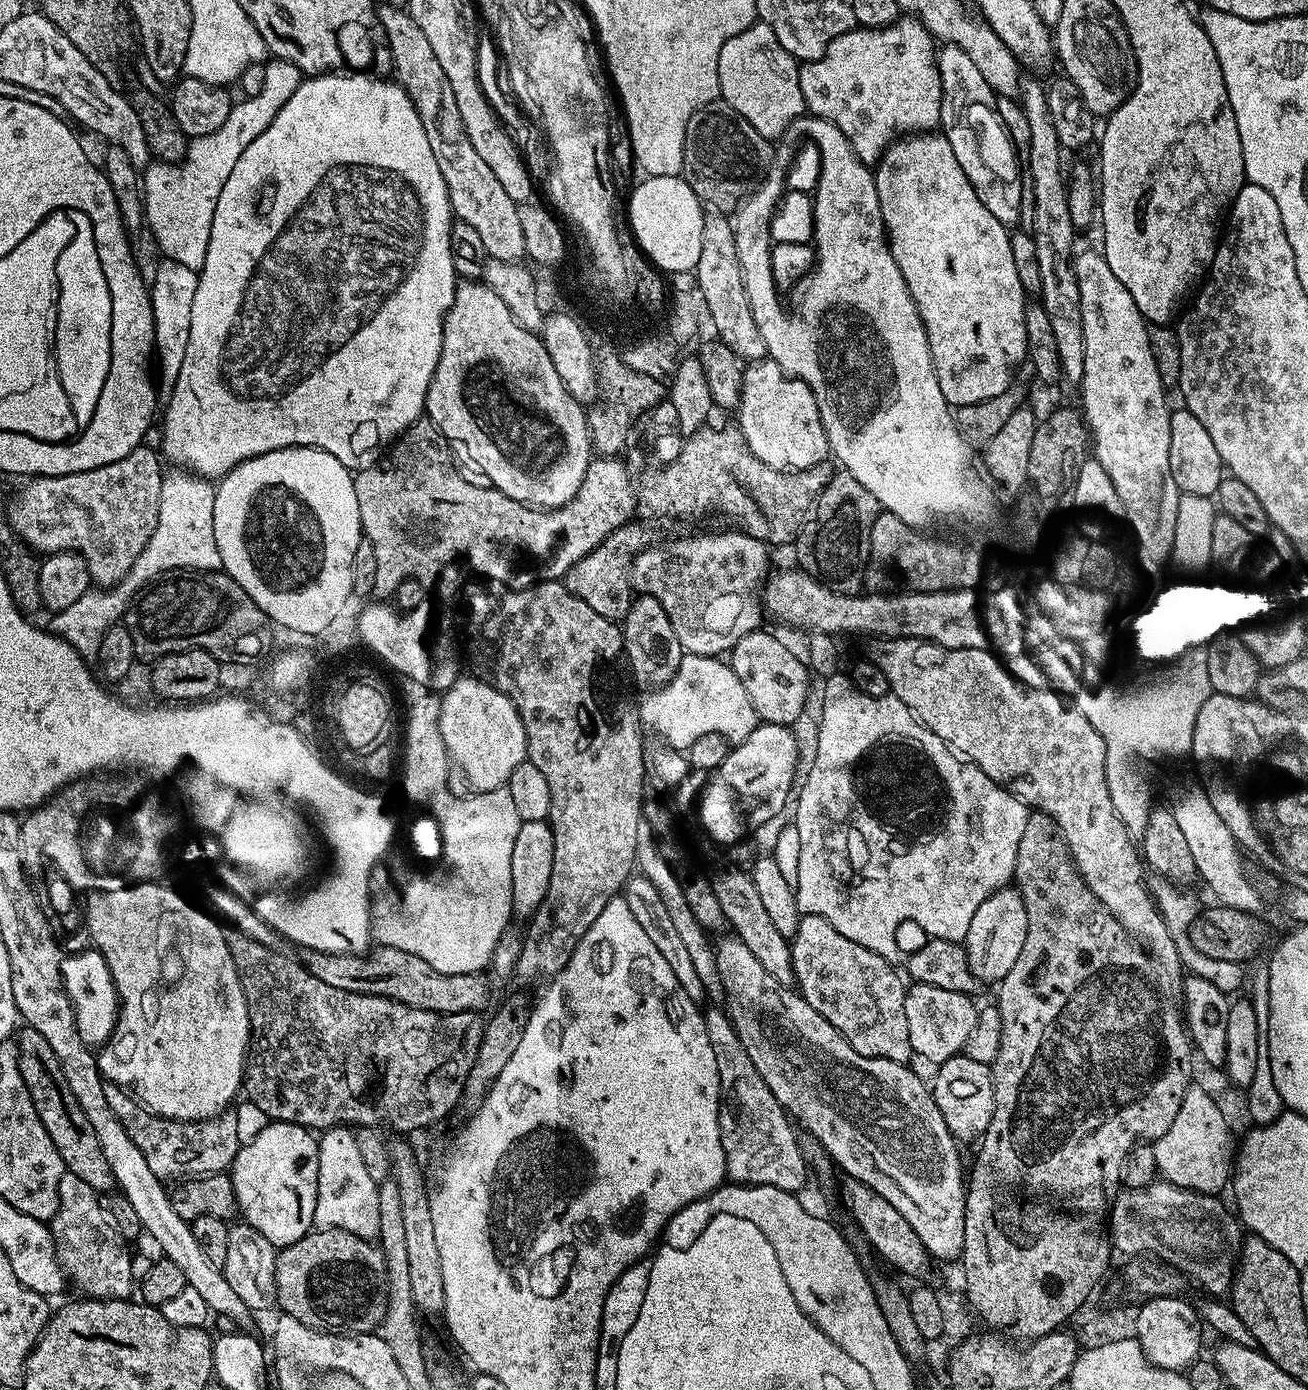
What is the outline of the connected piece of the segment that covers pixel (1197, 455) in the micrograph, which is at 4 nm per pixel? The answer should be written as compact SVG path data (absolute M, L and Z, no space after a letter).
M1177 407L1168 417L1170 424L1170 448L1168 450L1168 475L1171 483L1175 485L1181 493L1190 495L1202 495L1211 497L1212 491L1216 488L1214 495L1215 507L1223 515L1234 518L1238 523L1243 524L1246 530L1250 530L1253 536L1260 538L1269 531L1270 525L1265 519L1262 506L1258 498L1250 491L1250 486L1245 486L1243 482L1231 478L1225 478L1220 484L1220 472L1222 465L1218 458L1218 450L1214 447L1214 442L1210 439L1210 434L1206 434L1206 428L1194 414L1190 414L1187 408Z

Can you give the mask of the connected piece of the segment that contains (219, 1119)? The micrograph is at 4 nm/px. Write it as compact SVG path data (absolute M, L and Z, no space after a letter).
M105 1083L104 1089L110 1110L118 1114L118 1122L122 1122L126 1134L130 1134L134 1141L134 1146L142 1150L146 1163L158 1179L179 1182L185 1178L228 1172L231 1169L242 1143L238 1138L235 1111L222 1112L213 1120L168 1120L165 1116L155 1116L153 1112L149 1112L139 1100L117 1084Z

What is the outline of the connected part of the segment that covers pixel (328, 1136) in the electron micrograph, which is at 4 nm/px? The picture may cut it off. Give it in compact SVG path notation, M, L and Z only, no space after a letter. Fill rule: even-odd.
M351 1127L329 1128L318 1140L318 1194L314 1206L316 1224L322 1228L341 1228L360 1240L375 1241L380 1234L377 1181L364 1161L364 1152Z

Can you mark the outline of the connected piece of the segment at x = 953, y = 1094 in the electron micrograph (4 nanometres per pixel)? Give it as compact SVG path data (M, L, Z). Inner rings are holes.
M957 1054L949 1060L943 1060L935 1071L936 1077L932 1080L930 1104L933 1109L936 1107L940 1111L940 1116L944 1119L949 1134L957 1136L960 1140L974 1139L975 1141L983 1137L994 1108L994 1090L989 1065L979 1064L974 1062L974 1058Z

